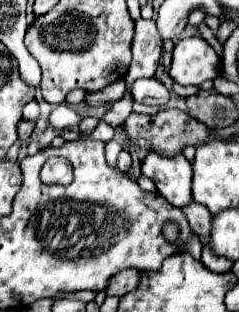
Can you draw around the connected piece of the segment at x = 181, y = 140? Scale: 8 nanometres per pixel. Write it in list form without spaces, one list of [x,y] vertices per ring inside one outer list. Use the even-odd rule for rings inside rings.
[[[161,109],[155,115],[131,113],[127,117],[127,121],[123,123],[123,129],[125,129],[127,139],[133,145],[143,147],[143,149],[149,149],[149,151],[165,153],[165,155],[177,155],[187,145],[195,145],[195,147],[197,145],[203,145],[207,141],[207,137],[209,137],[209,129],[201,121],[189,117],[189,113],[183,113],[179,109]]]

